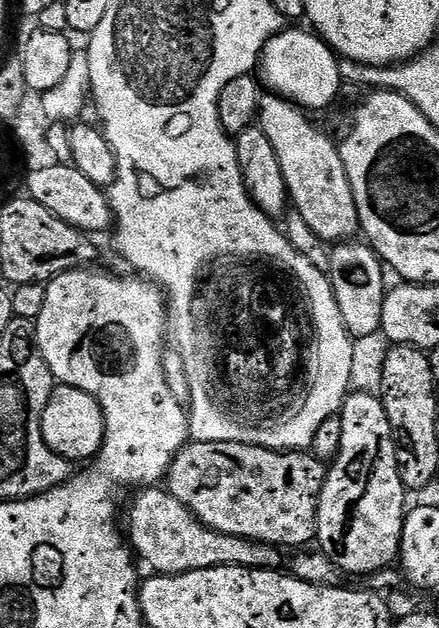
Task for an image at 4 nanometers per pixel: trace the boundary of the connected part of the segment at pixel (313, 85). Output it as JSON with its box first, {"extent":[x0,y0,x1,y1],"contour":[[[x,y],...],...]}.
{"extent":[258,27,342,110],"contour":[[[289,27],[264,44],[264,53],[261,54],[258,65],[259,71],[264,71],[263,83],[268,83],[275,95],[282,96],[305,110],[328,108],[342,89],[340,60],[319,36],[311,31],[299,32],[296,28],[299,27]]]}

